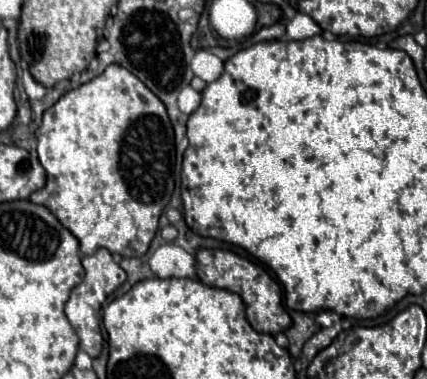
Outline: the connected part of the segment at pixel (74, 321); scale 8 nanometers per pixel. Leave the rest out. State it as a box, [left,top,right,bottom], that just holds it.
[65,249,127,357]

